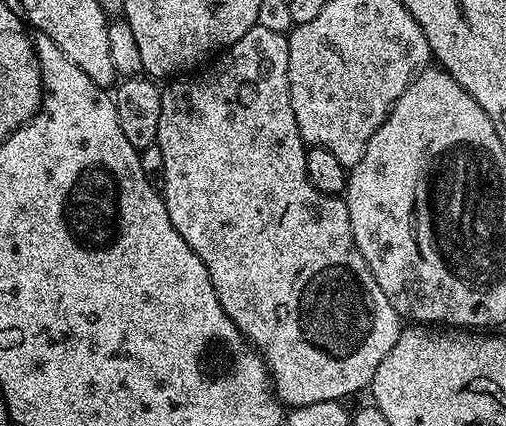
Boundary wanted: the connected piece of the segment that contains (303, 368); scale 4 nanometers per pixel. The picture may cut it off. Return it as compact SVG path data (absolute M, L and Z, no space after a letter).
M258 22L251 30L247 30L247 34L243 34L243 38L239 38L239 42L226 48L208 66L184 78L170 79L166 83L169 85L164 85L160 89L162 113L159 114L156 144L159 150L163 150L163 195L171 226L179 230L179 238L183 238L183 242L187 242L187 246L191 246L191 250L199 254L199 262L207 266L211 286L215 286L215 294L219 298L219 306L223 306L223 310L235 322L235 326L244 334L246 340L264 355L269 375L273 377L273 390L277 393L278 400L289 408L298 408L311 402L344 401L345 396L353 396L364 388L366 391L373 383L375 370L379 370L379 362L383 362L383 358L391 354L391 346L395 346L395 342L401 337L403 317L395 310L395 306L391 306L387 294L379 290L379 282L375 282L371 266L363 262L363 254L359 254L359 246L355 246L355 238L351 234L349 211L344 199L315 190L311 178L307 176L307 146L299 134L295 110L291 110L287 78L288 53L288 35L284 31L281 33L268 28L265 22Z

